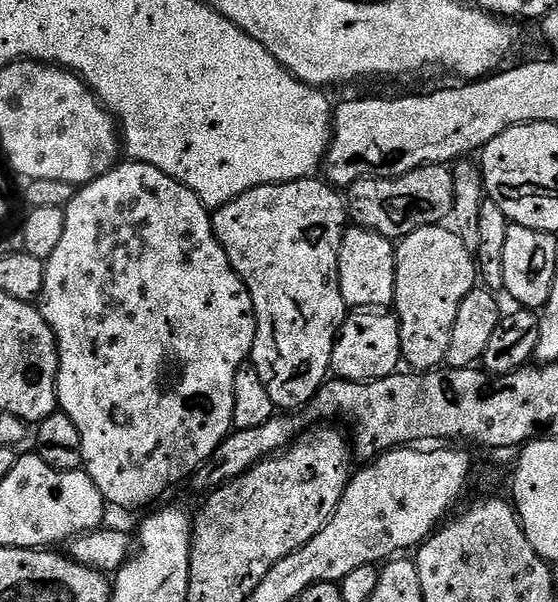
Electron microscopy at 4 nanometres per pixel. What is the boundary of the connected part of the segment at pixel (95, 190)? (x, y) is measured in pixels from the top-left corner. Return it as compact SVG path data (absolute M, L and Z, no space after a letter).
M123 161L76 190L73 201L65 208L65 233L57 249L45 261L45 285L37 304L45 321L53 329L59 346L59 372L57 373L57 407L77 425L81 433L82 470L101 489L104 499L112 508L143 507L159 499L174 483L194 476L210 459L233 428L233 377L249 359L255 340L255 310L249 289L233 269L223 246L215 236L212 212L181 181L153 169L153 165Z

